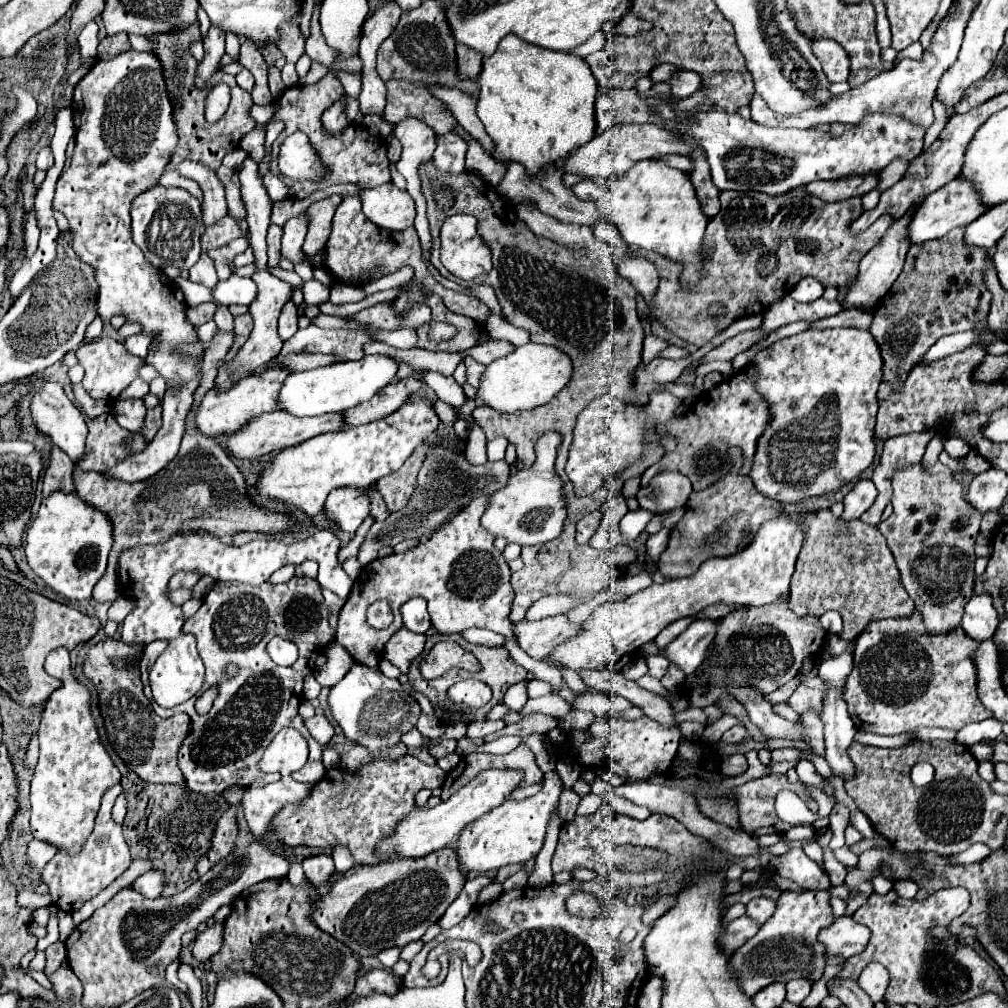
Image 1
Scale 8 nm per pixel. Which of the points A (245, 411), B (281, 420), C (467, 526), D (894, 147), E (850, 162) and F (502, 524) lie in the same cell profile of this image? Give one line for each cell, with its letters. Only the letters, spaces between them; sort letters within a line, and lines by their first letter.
A
B
C
D E
F

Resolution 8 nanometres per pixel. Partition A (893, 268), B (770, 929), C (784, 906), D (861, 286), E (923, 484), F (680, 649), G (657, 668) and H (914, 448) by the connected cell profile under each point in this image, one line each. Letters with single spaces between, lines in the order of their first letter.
A D
B C
E
F
G
H

